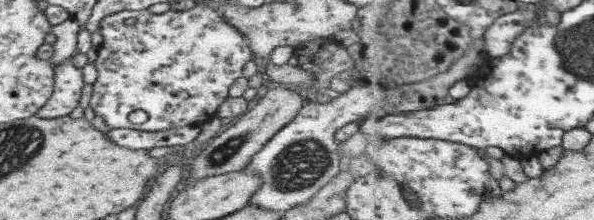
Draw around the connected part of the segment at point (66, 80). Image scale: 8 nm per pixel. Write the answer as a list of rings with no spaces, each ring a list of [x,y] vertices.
[[[71,61],[57,65],[54,70],[54,90],[52,98],[46,102],[42,110],[38,110],[36,117],[54,119],[69,116],[79,106],[82,95],[84,75]]]

